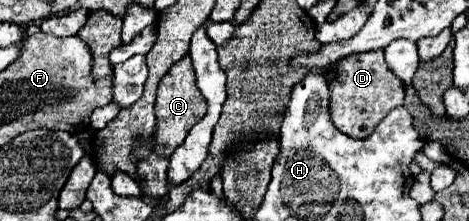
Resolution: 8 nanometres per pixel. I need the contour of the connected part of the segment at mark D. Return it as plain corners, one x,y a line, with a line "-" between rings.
383,51
355,53
335,63
333,67
339,77
331,85
331,119
349,137
365,139
373,133
377,123
395,107
403,105
403,85
387,69

